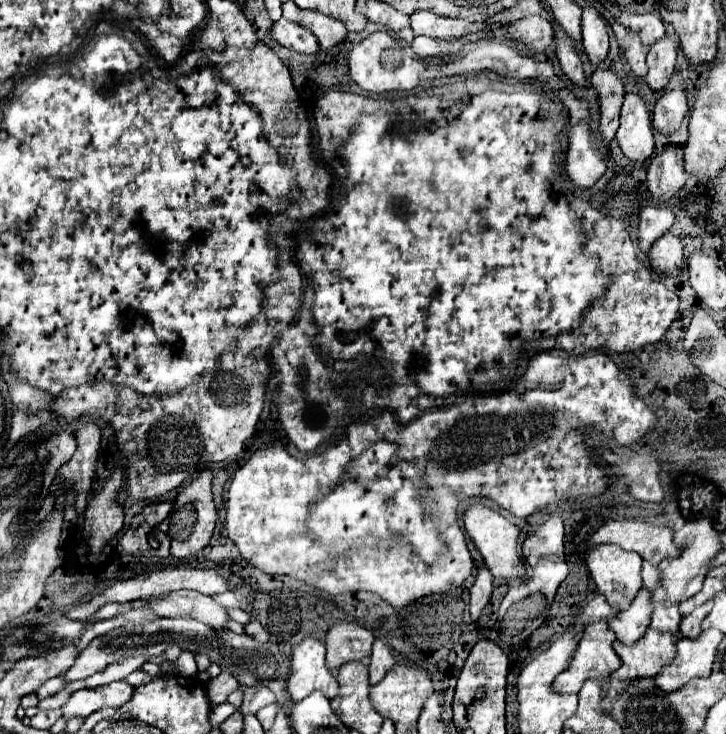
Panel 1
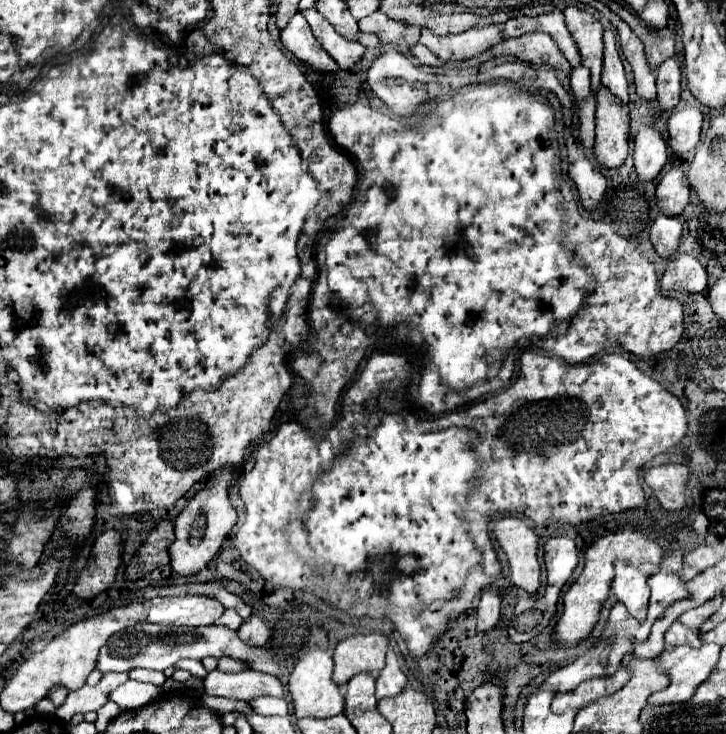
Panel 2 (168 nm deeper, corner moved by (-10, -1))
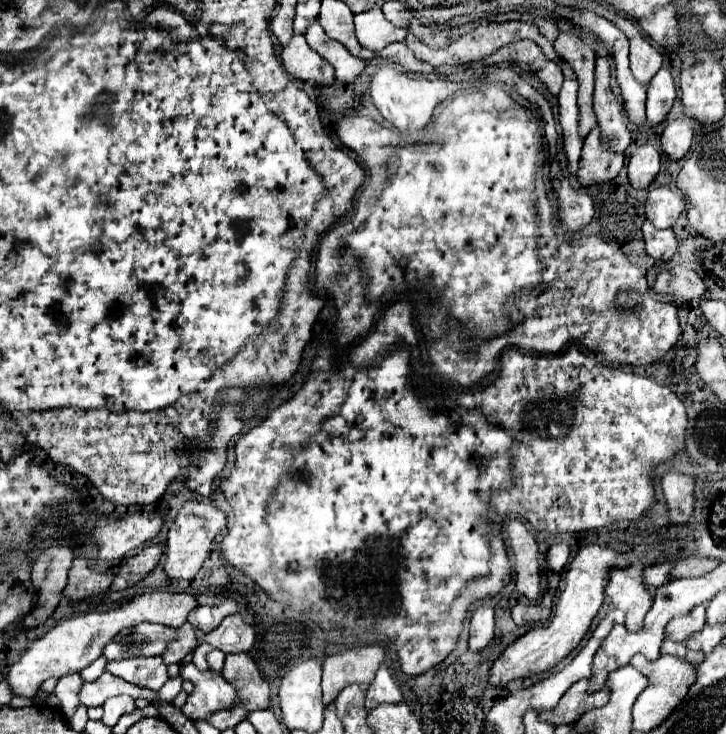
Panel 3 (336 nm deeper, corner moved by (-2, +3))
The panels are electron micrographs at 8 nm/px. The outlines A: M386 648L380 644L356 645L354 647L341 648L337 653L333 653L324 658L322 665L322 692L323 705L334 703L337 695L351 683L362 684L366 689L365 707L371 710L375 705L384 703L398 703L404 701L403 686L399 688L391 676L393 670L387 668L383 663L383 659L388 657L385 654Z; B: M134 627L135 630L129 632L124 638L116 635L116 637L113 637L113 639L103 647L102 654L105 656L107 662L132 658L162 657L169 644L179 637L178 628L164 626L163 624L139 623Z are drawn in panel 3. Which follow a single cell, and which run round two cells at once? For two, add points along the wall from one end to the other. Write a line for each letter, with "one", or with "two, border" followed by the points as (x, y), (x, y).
A: two, border (382, 663), (376, 669), (374, 677), (365, 686)
B: one

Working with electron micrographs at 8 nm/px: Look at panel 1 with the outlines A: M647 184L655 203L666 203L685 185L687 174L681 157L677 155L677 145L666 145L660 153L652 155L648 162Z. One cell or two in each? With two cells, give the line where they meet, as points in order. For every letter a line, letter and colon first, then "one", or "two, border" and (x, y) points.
A: one

